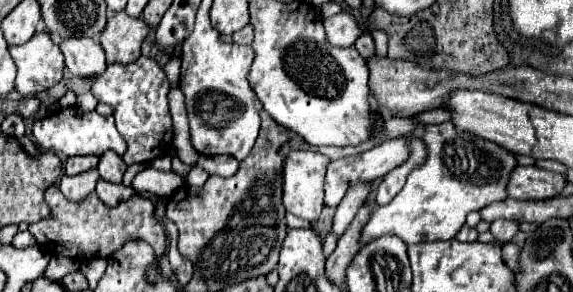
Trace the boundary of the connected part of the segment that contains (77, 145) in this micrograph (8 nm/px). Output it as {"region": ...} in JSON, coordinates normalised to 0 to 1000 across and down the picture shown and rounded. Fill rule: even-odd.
{"region":[[[134,363],[127,370],[103,370],[99,384],[86,390],[82,404],[68,404],[58,425],[58,473],[72,514],[106,521],[113,534],[176,534],[187,514],[201,514],[208,534],[222,514],[211,459],[201,438],[197,397],[176,397],[169,384],[141,384]],[[159,507],[187,507],[187,514],[159,514]]]}

